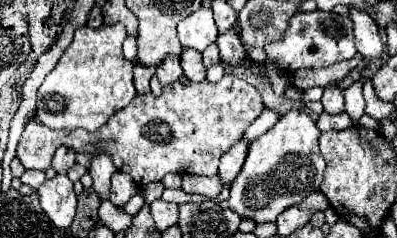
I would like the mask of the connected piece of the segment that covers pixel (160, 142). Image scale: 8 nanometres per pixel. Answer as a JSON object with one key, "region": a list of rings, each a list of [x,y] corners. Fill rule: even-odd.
{"region":[[[223,75],[215,85],[201,83],[171,83],[163,87],[163,93],[155,97],[151,91],[137,95],[123,111],[111,117],[99,131],[89,133],[85,129],[53,131],[39,121],[29,121],[17,145],[17,157],[25,169],[47,171],[57,147],[65,145],[75,153],[87,153],[91,157],[109,153],[117,171],[131,175],[137,185],[137,193],[123,205],[123,211],[135,215],[143,205],[143,189],[147,183],[161,181],[167,173],[179,175],[215,175],[221,155],[237,143],[245,129],[261,115],[263,101],[253,85],[235,77]]]}

